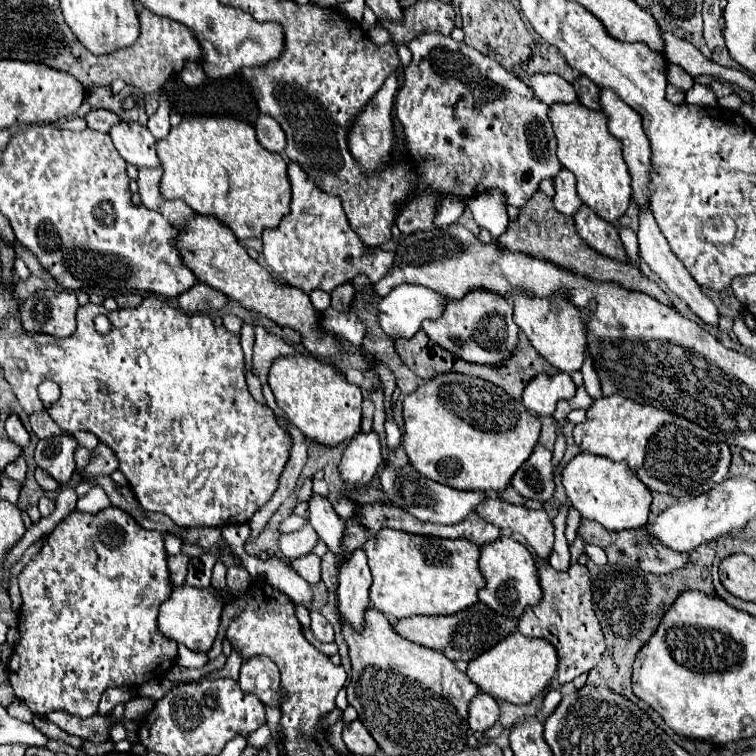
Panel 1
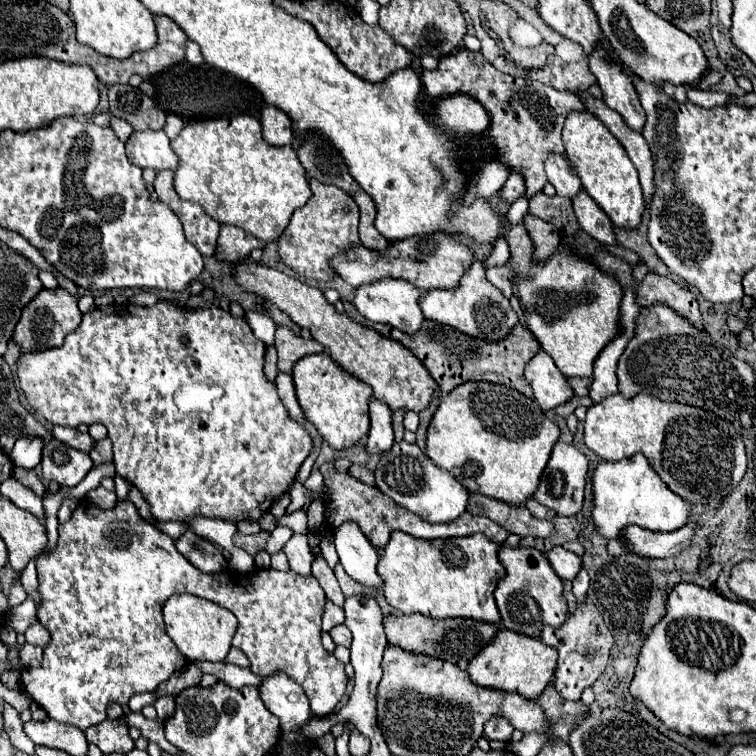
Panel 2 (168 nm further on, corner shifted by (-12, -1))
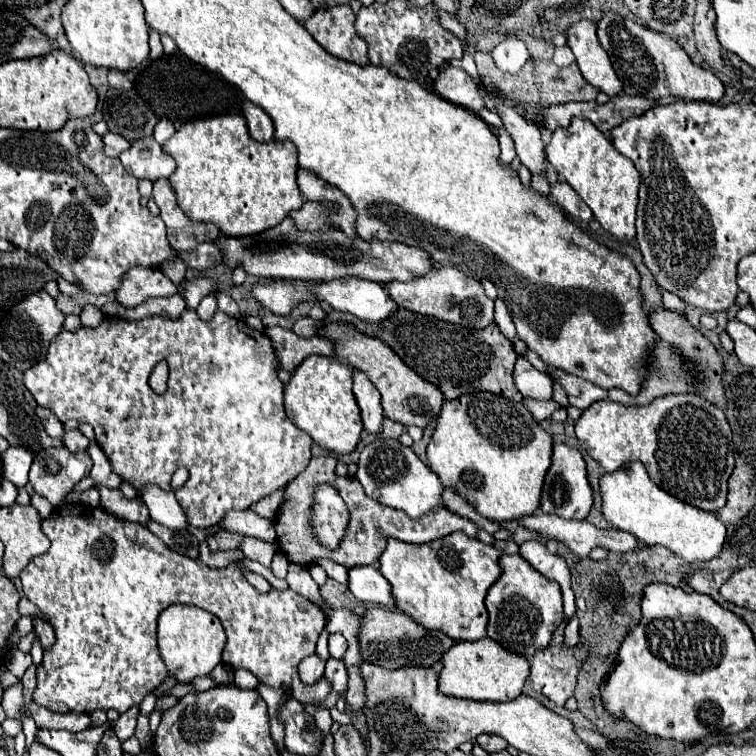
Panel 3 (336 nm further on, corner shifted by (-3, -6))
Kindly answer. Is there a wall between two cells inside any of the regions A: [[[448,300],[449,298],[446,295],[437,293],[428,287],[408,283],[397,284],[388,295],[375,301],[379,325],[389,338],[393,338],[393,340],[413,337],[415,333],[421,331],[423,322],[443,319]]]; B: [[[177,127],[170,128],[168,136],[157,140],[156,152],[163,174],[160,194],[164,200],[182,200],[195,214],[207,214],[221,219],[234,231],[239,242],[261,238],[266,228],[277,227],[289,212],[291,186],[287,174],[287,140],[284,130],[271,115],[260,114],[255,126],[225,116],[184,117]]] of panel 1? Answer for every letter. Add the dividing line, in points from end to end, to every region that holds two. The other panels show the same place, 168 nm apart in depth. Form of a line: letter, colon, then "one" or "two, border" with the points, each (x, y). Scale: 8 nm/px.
A: one
B: two, border (255, 126), (254, 130), (257, 140), (265, 148), (277, 152), (286, 158)

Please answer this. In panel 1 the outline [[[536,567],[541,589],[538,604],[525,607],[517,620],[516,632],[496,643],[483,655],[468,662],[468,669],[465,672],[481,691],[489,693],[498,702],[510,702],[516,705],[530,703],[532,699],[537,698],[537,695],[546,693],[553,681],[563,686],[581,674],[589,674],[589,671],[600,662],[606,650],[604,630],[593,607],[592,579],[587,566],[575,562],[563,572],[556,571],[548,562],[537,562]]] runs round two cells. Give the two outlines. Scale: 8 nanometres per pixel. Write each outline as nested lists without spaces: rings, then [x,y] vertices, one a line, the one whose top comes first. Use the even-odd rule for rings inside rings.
[[[537,562],[536,567],[541,598],[537,605],[524,608],[517,620],[517,631],[524,637],[546,639],[554,645],[559,660],[555,681],[563,686],[581,674],[589,674],[600,662],[607,646],[604,630],[594,611],[592,579],[587,566],[575,562],[563,572],[556,571],[548,562]]]
[[[516,630],[507,639],[468,662],[466,675],[481,691],[489,693],[498,702],[516,705],[527,704],[537,695],[546,693],[558,674],[558,654],[552,643],[546,639],[528,638]]]

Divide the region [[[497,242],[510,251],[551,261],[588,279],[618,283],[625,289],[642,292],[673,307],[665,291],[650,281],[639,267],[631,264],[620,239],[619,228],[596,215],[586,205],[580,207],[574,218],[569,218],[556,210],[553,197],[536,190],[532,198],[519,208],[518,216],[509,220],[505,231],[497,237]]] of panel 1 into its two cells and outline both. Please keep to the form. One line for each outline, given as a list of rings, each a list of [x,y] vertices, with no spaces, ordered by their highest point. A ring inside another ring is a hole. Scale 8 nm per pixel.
[[[536,190],[532,194],[532,198],[519,208],[518,216],[509,220],[505,231],[497,237],[497,242],[510,251],[526,253],[532,257],[551,261],[564,269],[588,277],[588,279],[618,283],[625,289],[642,292],[658,299],[661,303],[665,303],[666,306],[673,307],[673,303],[665,291],[650,281],[639,267],[609,259],[609,257],[589,247],[584,239],[578,235],[574,219],[559,213],[554,207],[553,197],[545,195],[543,191]]]
[[[586,205],[580,207],[573,219],[578,235],[589,247],[609,259],[631,264],[615,224],[605,221]]]

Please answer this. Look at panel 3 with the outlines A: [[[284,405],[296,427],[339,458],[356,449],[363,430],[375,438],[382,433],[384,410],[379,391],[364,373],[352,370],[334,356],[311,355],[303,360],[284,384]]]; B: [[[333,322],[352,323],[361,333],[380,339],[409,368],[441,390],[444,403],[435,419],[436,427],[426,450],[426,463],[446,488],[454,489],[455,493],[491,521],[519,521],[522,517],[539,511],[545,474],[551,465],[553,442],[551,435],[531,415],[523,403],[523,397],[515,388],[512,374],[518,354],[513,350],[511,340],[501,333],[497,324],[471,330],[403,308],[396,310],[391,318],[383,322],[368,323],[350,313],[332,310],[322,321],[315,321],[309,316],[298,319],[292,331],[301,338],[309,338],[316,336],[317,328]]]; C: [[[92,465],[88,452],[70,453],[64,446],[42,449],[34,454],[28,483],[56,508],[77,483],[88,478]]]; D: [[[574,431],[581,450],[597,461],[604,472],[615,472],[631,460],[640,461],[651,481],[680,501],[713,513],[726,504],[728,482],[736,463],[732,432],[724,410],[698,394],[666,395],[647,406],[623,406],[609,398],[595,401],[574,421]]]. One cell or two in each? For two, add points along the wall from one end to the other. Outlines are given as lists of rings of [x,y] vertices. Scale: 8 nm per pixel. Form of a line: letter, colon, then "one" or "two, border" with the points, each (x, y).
A: two, border (353, 370), (351, 390), (359, 409), (364, 429)
B: two, border (444, 400), (453, 399), (472, 391), (486, 390), (522, 402)
C: one
D: one

